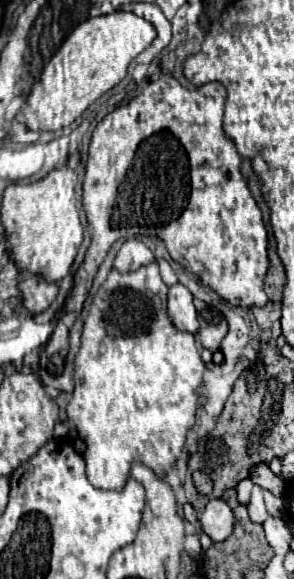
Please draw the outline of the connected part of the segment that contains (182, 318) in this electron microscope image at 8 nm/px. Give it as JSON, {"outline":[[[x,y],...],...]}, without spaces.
{"outline":[[[175,283],[169,287],[169,299],[167,299],[167,313],[171,323],[185,333],[195,335],[199,331],[199,321],[197,321],[197,311],[193,305],[193,295],[187,287],[181,283]]]}

